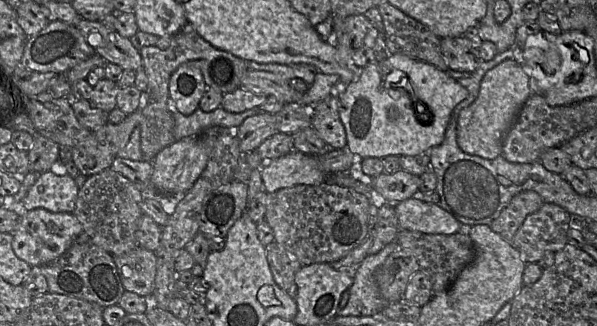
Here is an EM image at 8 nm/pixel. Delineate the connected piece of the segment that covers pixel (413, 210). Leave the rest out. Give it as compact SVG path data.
M409 198L399 203L396 203L395 212L401 230L417 231L427 234L450 235L462 231L463 227L470 227L470 226L462 226L460 222L458 222L450 213L442 209L439 205L435 205L432 203L425 203L416 198Z

